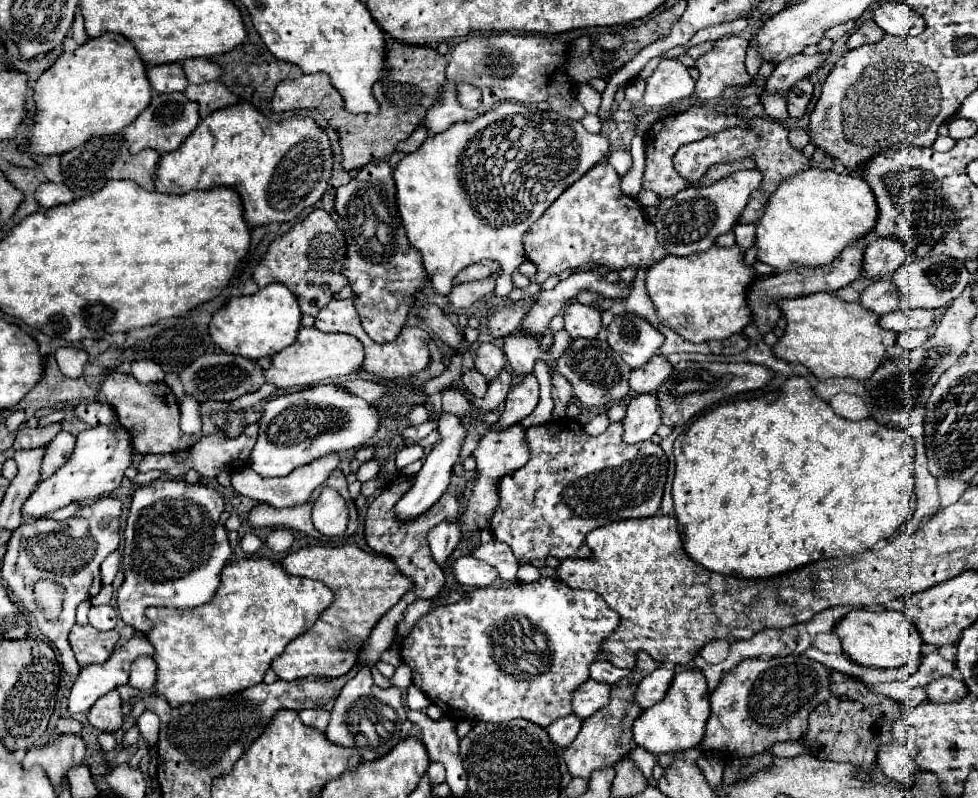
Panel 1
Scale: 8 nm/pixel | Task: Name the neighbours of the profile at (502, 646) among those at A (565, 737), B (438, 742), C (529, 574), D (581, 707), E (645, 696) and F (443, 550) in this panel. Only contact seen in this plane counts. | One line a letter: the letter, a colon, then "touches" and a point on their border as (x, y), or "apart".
A: touches (558, 717)
B: touches (449, 718)
C: touches (528, 582)
D: touches (573, 692)
E: apart
F: apart

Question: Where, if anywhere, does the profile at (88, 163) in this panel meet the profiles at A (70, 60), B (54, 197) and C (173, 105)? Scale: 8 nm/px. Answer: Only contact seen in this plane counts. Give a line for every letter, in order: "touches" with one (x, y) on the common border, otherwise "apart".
A: touches (91, 138)
B: touches (70, 189)
C: touches (139, 150)

